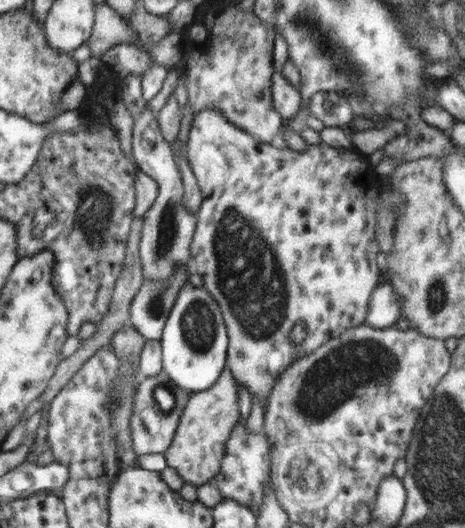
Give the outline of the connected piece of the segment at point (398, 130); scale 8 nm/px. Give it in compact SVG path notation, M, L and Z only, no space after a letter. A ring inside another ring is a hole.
M393 120L389 121L389 125L385 128L379 130L374 128L361 131L356 130L347 137L352 142L355 151L368 156L377 148L384 146L388 140L392 140L392 138L404 134L404 132L406 132L406 125L402 121Z

